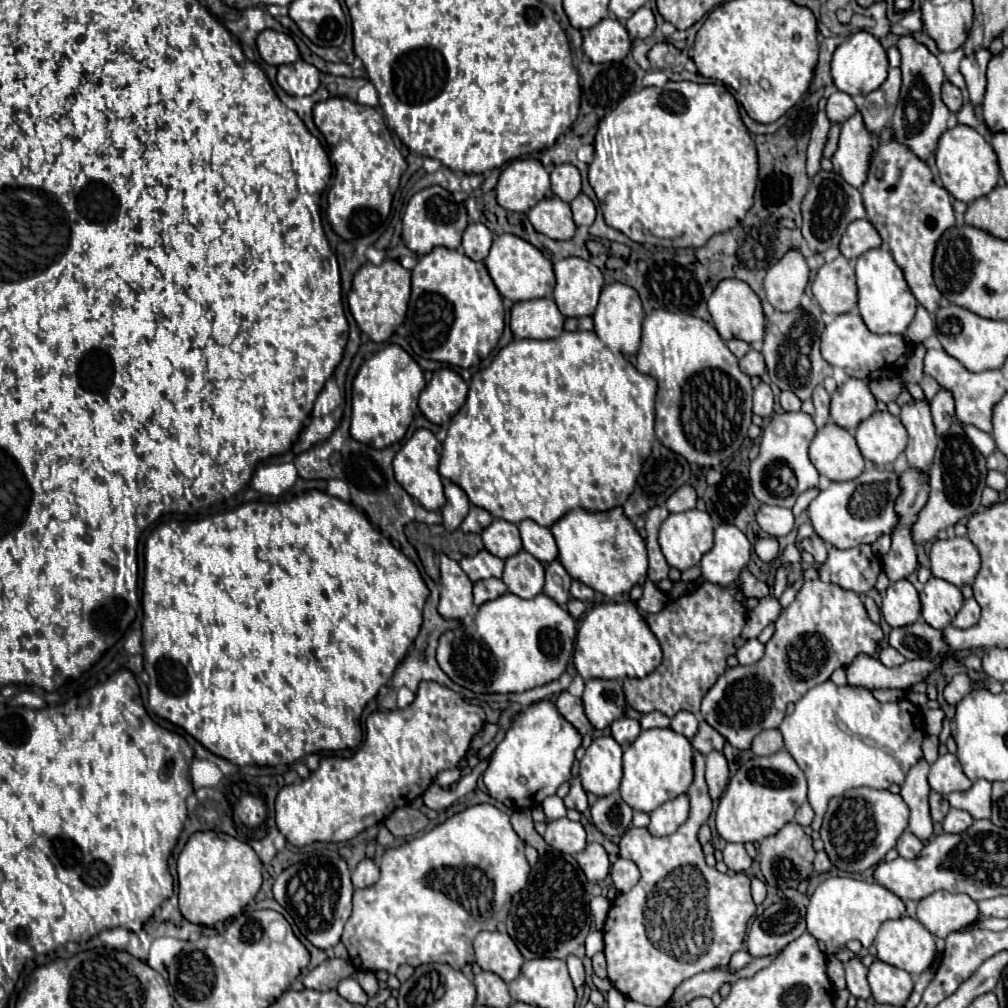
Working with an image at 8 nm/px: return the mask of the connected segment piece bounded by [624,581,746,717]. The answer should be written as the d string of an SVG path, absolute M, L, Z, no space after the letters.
M704 581L696 591L692 591L692 595L682 595L682 597L670 601L660 613L644 615L644 621L648 623L650 631L656 635L656 639L664 651L664 657L662 657L662 665L658 669L654 669L644 679L624 687L624 695L632 709L636 709L642 715L650 713L650 711L660 711L668 717L674 717L678 711L690 711L690 713L700 711L702 697L716 683L720 671L722 673L726 671L726 657L736 653L734 639L742 633L742 627L746 623L746 611L742 607L742 603L736 601L738 591L740 589L736 585L720 587L720 585Z

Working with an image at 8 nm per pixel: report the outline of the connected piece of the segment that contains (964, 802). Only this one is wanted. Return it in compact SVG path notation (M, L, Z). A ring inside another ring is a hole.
M980 779L968 791L950 793L948 801L952 807L968 811L974 819L986 819L990 817L990 811L992 811L990 783L986 779Z

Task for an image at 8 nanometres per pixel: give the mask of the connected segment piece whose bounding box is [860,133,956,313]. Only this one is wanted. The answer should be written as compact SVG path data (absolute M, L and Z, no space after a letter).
M888 133L888 137L880 139L870 153L868 177L860 187L860 193L868 221L876 227L882 241L888 243L914 297L934 313L942 297L932 277L934 249L940 235L956 223L948 191L934 181L934 173L926 161L916 157L908 147L904 147L904 143L898 143L896 137Z

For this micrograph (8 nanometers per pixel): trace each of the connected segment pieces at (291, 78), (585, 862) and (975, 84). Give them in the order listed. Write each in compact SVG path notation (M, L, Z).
M298 59L292 65L280 65L278 67L278 85L288 93L296 97L312 95L320 85L320 71L306 63L304 59Z
M588 843L586 849L576 855L576 861L578 861L580 869L586 873L586 877L590 881L594 881L594 883L602 881L608 875L608 871L610 871L608 853L598 843Z
M980 49L980 51L972 53L972 55L964 55L964 59L960 61L960 73L966 79L970 101L974 105L982 103L982 99L984 99L984 91L986 91L986 65L988 65L990 57L992 57L990 49Z

